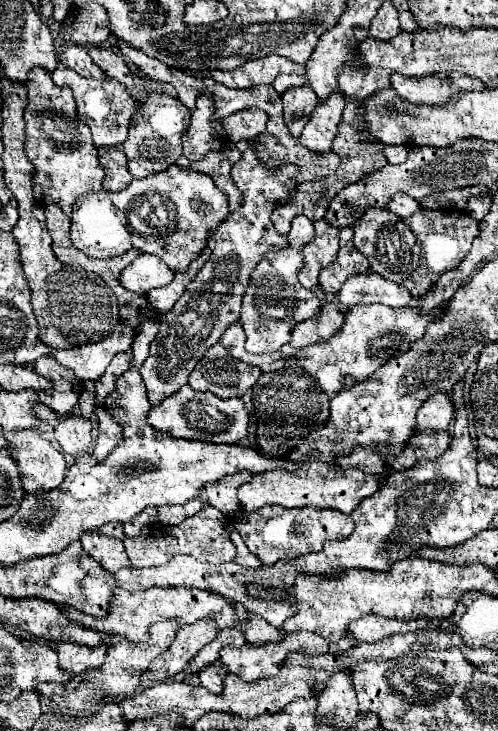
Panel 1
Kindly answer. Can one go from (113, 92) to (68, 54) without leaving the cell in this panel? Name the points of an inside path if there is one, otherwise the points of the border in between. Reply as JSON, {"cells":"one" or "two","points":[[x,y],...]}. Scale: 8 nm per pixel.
{"cells":"two","points":[[58,63],[66,64],[67,68],[71,68],[71,70],[74,70],[82,77],[91,77],[100,81],[107,81],[108,79]]}

